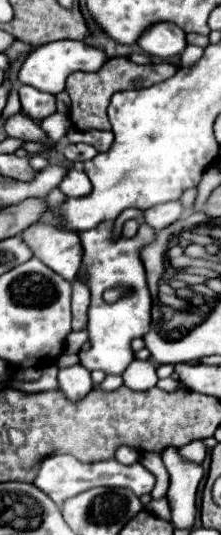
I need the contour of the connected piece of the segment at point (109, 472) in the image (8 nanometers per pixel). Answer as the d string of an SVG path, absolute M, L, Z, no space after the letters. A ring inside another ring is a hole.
M49 456L41 462L41 470L35 478L35 486L41 488L57 506L63 506L63 502L67 498L73 498L75 494L81 494L95 486L107 486L107 488L123 486L123 488L129 488L131 492L135 492L137 496L143 496L153 490L155 476L151 472L147 472L139 462L135 462L131 466L123 466L121 462L111 458L111 460L103 460L103 462L83 464L73 456Z

